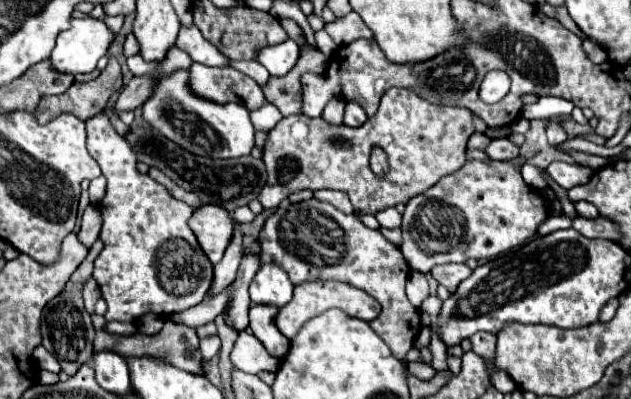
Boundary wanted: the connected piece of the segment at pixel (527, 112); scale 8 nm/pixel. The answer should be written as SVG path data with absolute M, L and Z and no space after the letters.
M544 95L538 97L534 103L522 105L522 117L526 119L542 119L542 121L552 121L564 115L570 115L574 105L562 97L552 97Z

